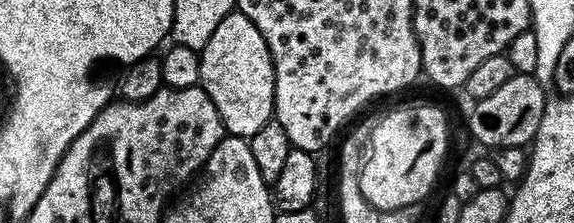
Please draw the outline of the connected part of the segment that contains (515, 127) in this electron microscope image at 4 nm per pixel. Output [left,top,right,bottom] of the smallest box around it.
[470,73,547,149]

